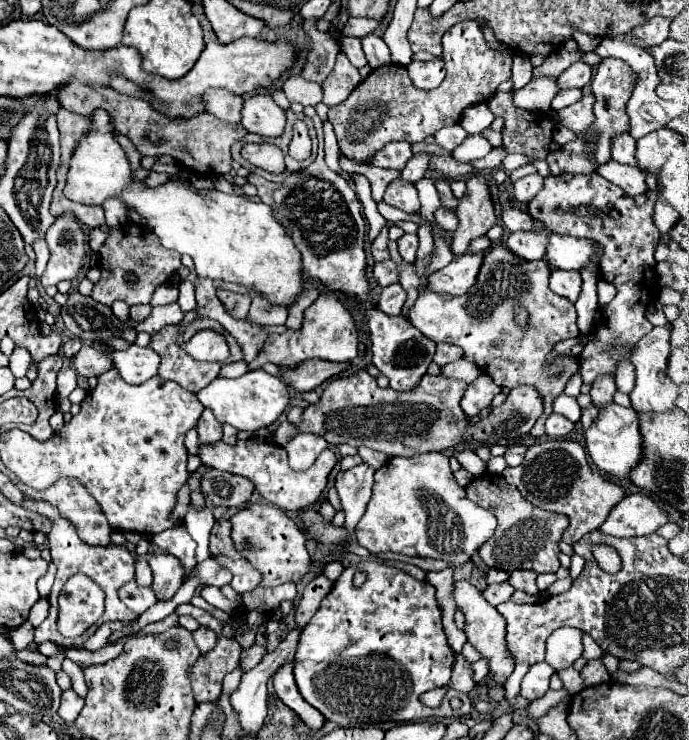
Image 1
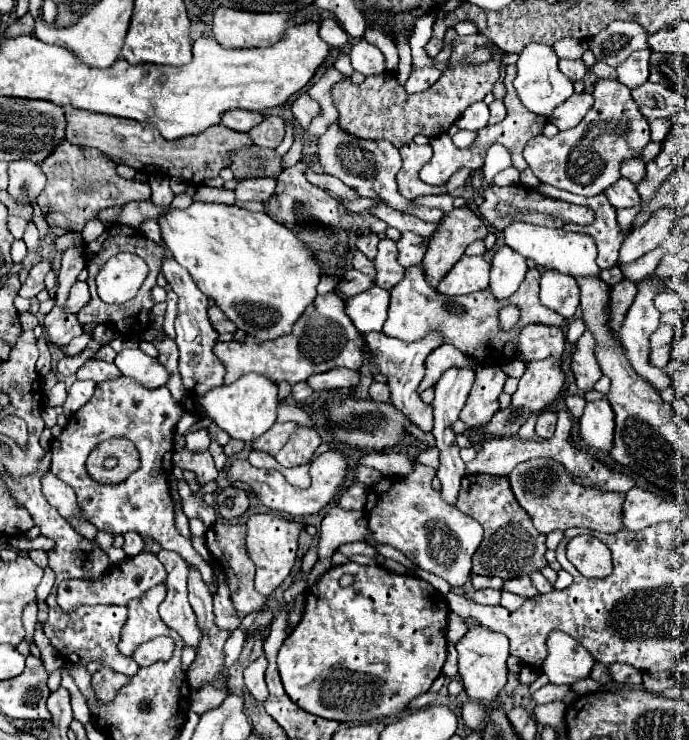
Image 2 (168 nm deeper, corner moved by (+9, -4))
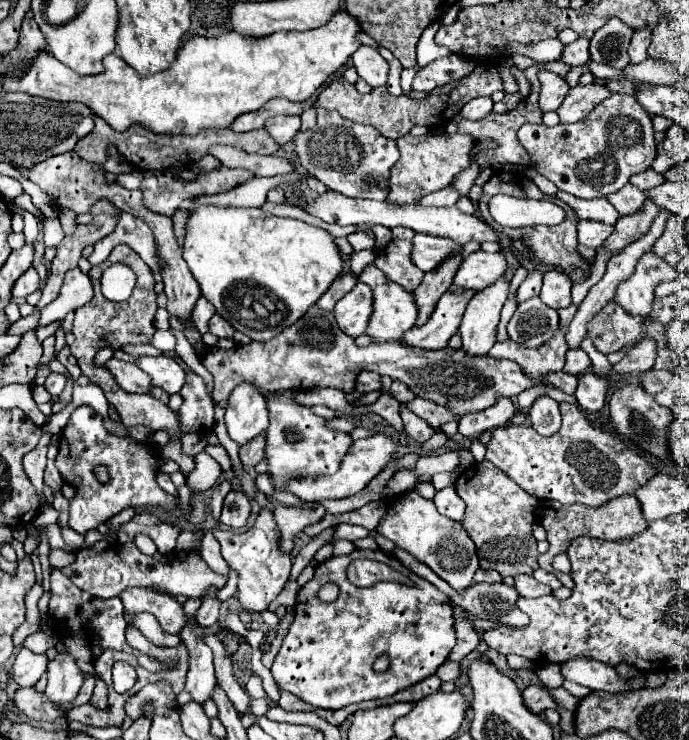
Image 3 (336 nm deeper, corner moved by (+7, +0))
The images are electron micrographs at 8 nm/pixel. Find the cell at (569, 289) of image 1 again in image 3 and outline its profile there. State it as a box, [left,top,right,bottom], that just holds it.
[541,270,571,310]

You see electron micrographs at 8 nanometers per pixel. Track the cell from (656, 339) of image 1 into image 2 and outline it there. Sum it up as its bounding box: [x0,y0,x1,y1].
[619,280,671,392]

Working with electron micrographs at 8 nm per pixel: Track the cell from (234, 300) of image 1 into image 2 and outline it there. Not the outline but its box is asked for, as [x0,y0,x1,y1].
[209,306,237,334]

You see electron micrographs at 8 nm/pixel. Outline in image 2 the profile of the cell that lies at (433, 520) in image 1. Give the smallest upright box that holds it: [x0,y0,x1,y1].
[363,460,483,588]

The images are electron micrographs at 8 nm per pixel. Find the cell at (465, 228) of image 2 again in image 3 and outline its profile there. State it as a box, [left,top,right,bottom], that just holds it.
[413,256,461,326]

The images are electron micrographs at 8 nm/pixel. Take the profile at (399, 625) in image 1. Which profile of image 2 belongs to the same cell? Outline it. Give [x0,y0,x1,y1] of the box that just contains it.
[277,562,449,724]

